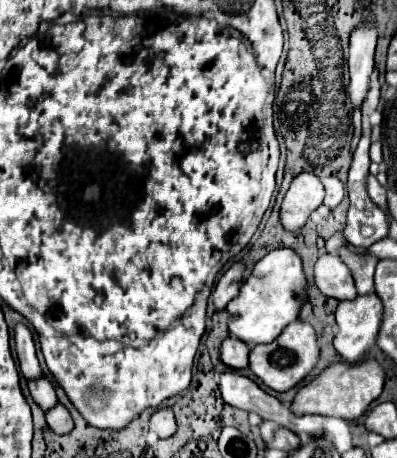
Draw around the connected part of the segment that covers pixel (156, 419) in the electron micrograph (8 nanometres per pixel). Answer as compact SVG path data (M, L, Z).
M170 408L158 410L150 418L150 430L154 430L161 439L170 438L176 432L176 418Z

